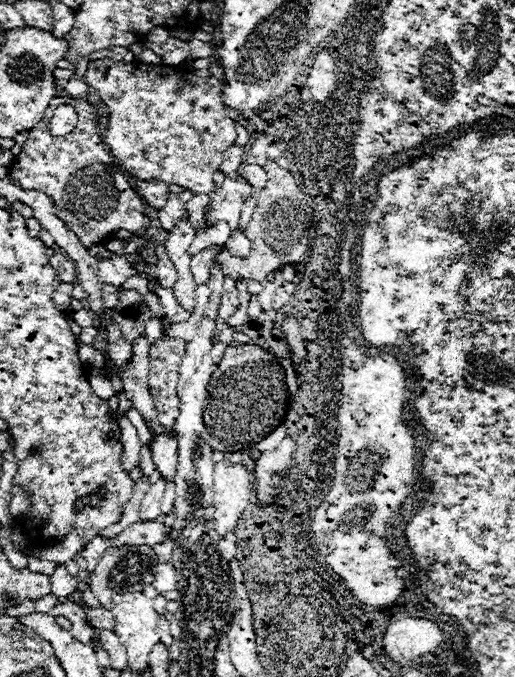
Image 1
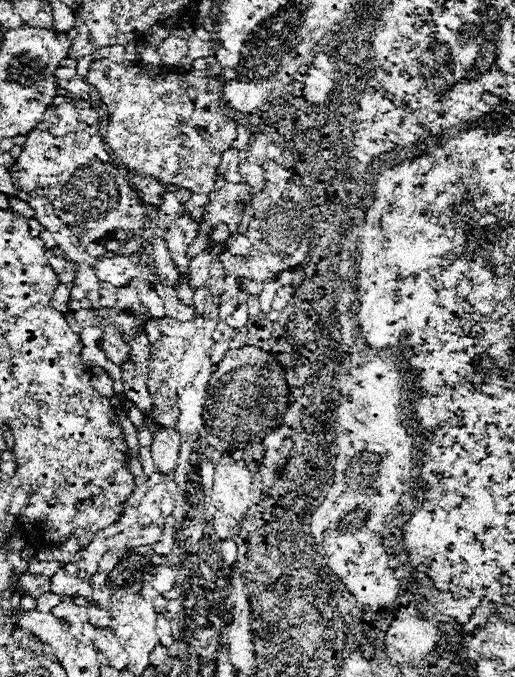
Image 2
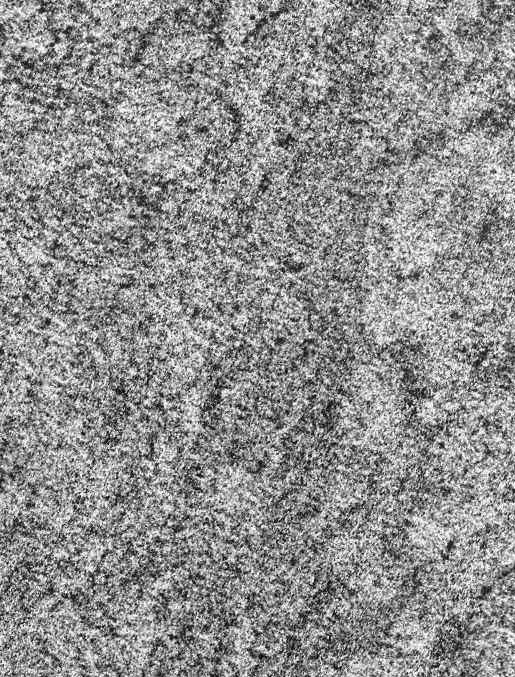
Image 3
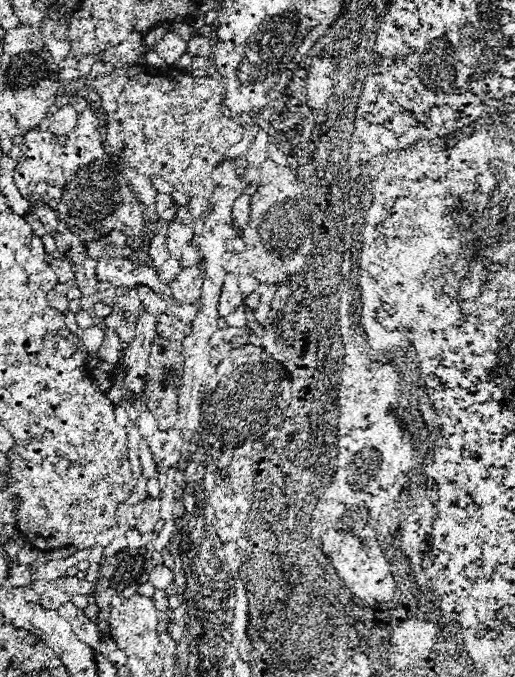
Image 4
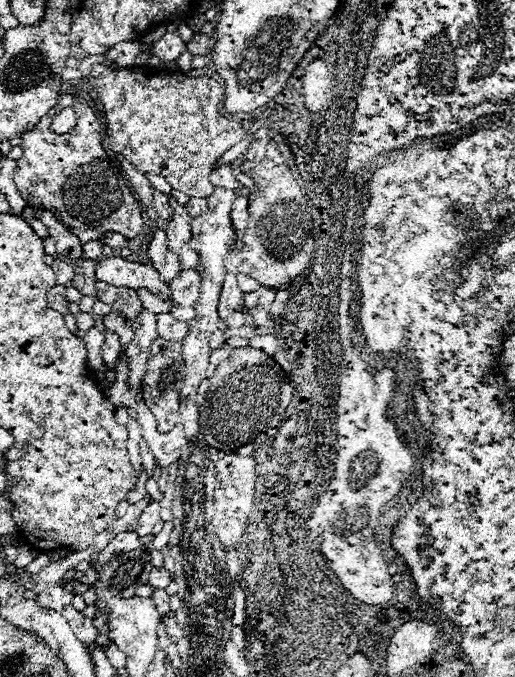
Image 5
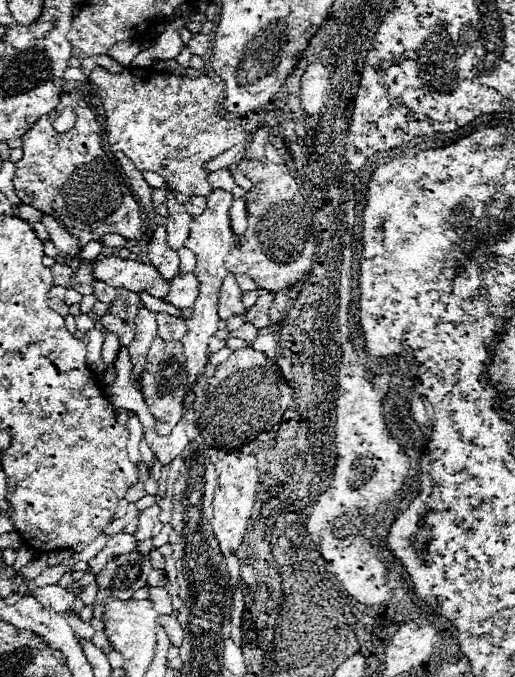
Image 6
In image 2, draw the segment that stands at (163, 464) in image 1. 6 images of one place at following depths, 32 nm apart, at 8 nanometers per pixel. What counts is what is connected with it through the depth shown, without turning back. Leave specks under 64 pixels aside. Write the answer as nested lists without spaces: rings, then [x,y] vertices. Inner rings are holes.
[[[153,418],[146,420],[146,428],[154,434],[152,460],[162,474],[170,474],[178,464],[178,432],[175,428],[159,427]]]

